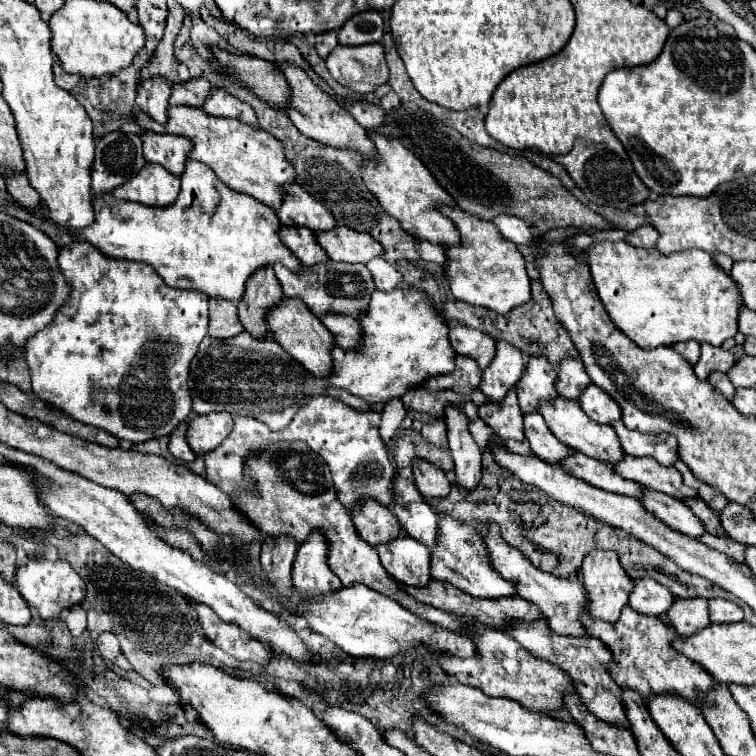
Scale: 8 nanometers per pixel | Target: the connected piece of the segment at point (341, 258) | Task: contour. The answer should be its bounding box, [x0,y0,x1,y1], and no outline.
[315,226,383,264]

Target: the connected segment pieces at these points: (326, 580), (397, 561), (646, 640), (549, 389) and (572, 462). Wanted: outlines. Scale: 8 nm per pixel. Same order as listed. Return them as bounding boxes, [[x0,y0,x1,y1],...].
[[293,530,341,596],[377,536,431,586],[581,606,715,706],[515,356,555,412],[559,450,643,498]]

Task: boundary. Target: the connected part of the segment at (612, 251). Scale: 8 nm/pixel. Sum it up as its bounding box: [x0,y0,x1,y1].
[577,240,743,350]

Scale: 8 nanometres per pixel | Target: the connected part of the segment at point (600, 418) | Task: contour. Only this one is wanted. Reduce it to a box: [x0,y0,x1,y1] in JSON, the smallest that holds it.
[579,384,621,424]

